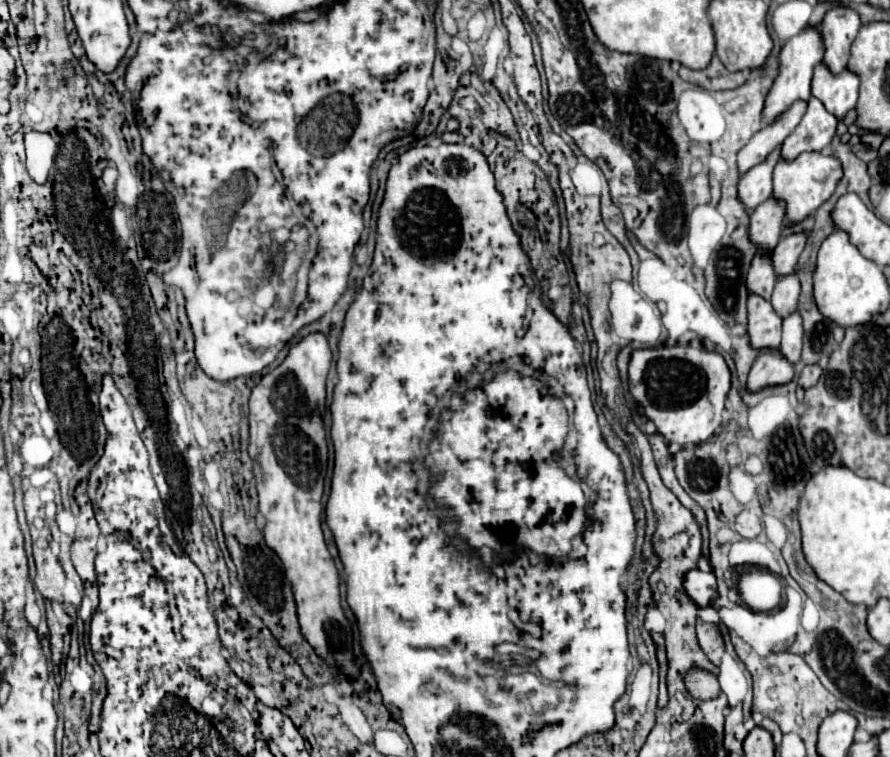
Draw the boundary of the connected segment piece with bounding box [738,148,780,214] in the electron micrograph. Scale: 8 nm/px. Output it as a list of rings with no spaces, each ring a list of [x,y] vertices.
[[[776,148],[764,164],[754,166],[750,172],[746,172],[740,178],[738,196],[748,214],[752,214],[758,204],[762,204],[772,196],[772,168],[778,162],[778,158],[780,158],[780,148]]]

